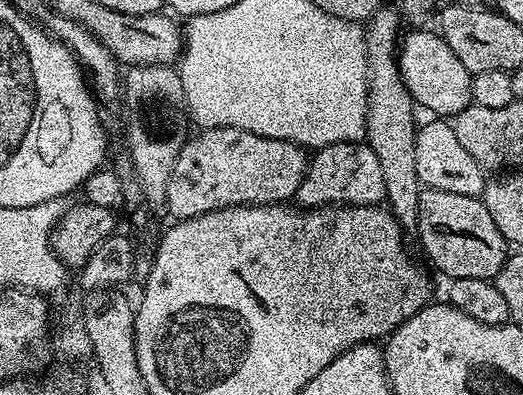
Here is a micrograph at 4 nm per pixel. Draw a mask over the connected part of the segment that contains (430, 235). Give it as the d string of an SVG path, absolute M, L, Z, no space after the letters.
M422 190L415 235L421 238L426 257L445 274L446 280L459 277L496 280L507 258L503 233L499 233L499 225L491 221L484 202L478 197L463 197L463 193Z

